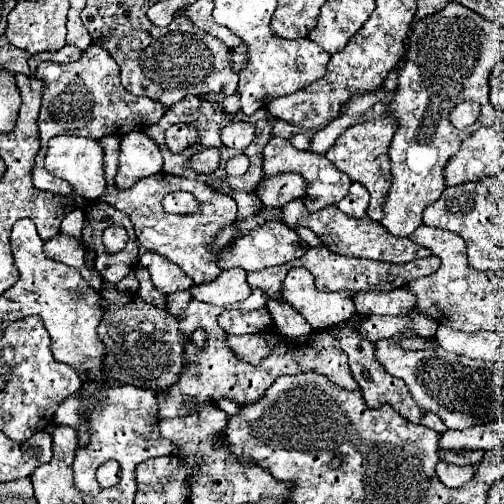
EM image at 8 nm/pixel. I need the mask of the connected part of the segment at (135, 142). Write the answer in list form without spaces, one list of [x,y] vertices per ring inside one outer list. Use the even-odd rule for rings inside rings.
[[[140,131],[122,137],[116,187],[130,189],[136,181],[162,173],[162,157],[156,143]]]

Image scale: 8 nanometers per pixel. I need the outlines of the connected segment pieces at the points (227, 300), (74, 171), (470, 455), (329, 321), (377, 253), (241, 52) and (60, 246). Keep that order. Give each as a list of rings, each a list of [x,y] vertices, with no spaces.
[[[228,269],[222,271],[220,277],[214,279],[212,283],[204,283],[202,287],[192,287],[190,293],[192,297],[204,303],[232,305],[244,301],[250,295],[250,287],[246,283],[244,269]]]
[[[60,135],[60,137],[54,137],[48,143],[48,153],[46,153],[44,163],[46,163],[46,169],[52,175],[68,181],[76,189],[78,195],[82,195],[88,201],[94,201],[94,199],[100,197],[100,191],[104,191],[104,187],[106,187],[102,159],[104,159],[104,153],[102,153],[102,149],[100,149],[96,139]]]
[[[438,451],[440,457],[454,465],[478,465],[482,461],[482,451]]]
[[[302,267],[288,273],[284,279],[282,297],[304,315],[312,329],[328,329],[332,325],[348,321],[356,313],[352,299],[340,293],[318,291],[314,287],[312,273]]]
[[[294,199],[282,207],[282,221],[288,227],[312,229],[332,253],[346,255],[346,257],[364,257],[364,259],[386,261],[386,263],[408,263],[408,261],[432,255],[428,249],[422,249],[408,237],[390,235],[378,221],[372,221],[370,217],[356,219],[356,217],[348,217],[348,215],[340,213],[340,209],[336,209],[336,205],[330,205],[328,209],[322,209],[318,213],[308,213],[302,205],[302,199]]]
[[[240,43],[238,47],[234,47],[230,51],[230,65],[236,73],[240,73],[246,63],[248,63],[248,47],[246,47],[246,43]]]
[[[56,235],[54,239],[44,243],[44,253],[54,261],[62,261],[66,265],[76,267],[82,273],[82,277],[88,281],[88,285],[94,287],[96,293],[100,293],[100,285],[102,285],[100,275],[94,275],[94,271],[86,267],[86,249],[82,245],[76,245],[72,237]]]

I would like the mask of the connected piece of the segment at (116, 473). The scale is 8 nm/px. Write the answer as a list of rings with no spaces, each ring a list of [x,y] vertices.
[[[108,461],[98,469],[98,483],[102,487],[112,487],[116,481],[120,481],[120,465],[116,461]]]

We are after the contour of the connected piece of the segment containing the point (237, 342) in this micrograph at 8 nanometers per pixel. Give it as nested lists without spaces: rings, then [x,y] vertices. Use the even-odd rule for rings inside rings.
[[[226,335],[228,347],[246,363],[260,365],[268,353],[272,353],[272,341],[268,341],[264,335]]]

